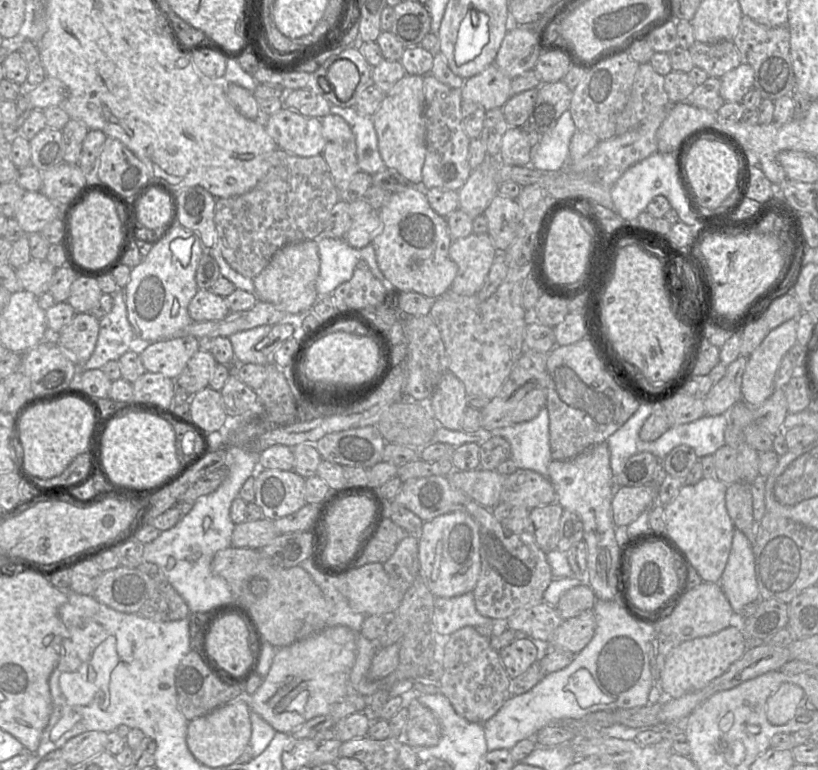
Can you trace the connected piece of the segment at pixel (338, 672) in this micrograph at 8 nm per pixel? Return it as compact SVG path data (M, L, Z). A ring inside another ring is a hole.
M337 625L276 650L270 670L256 692L246 697L250 709L276 732L290 734L311 719L323 715L345 698L350 690L350 672L356 659L356 636L347 626Z

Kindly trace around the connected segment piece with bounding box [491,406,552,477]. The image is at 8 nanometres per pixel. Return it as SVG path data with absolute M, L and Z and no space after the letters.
M545 406L534 419L493 429L491 436L501 436L510 443L510 458L518 469L532 470L548 477L552 455L549 414Z

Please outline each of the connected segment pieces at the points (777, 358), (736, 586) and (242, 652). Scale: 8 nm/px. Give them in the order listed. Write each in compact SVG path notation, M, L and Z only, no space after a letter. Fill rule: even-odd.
M791 318L769 331L748 356L741 380L741 400L759 407L774 391L774 378L782 358L797 342L797 318Z
M734 529L732 547L719 584L735 614L746 604L760 600L753 547L738 529Z
M235 614L225 615L214 623L207 638L207 651L238 679L247 674L254 662L248 629Z

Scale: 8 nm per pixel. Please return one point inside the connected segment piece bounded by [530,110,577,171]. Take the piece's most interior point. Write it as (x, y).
(551, 153)

